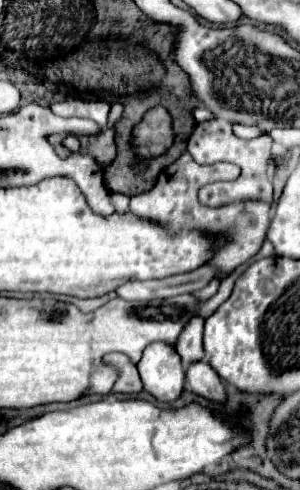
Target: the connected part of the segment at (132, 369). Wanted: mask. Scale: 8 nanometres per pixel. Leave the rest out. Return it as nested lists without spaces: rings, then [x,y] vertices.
[[[106,354],[104,362],[116,366],[120,370],[120,378],[114,386],[116,394],[138,394],[138,392],[142,392],[142,382],[140,382],[138,370],[136,370],[136,366],[132,366],[128,362],[128,358],[124,358],[122,354],[118,354],[118,358],[112,358],[112,354]]]

